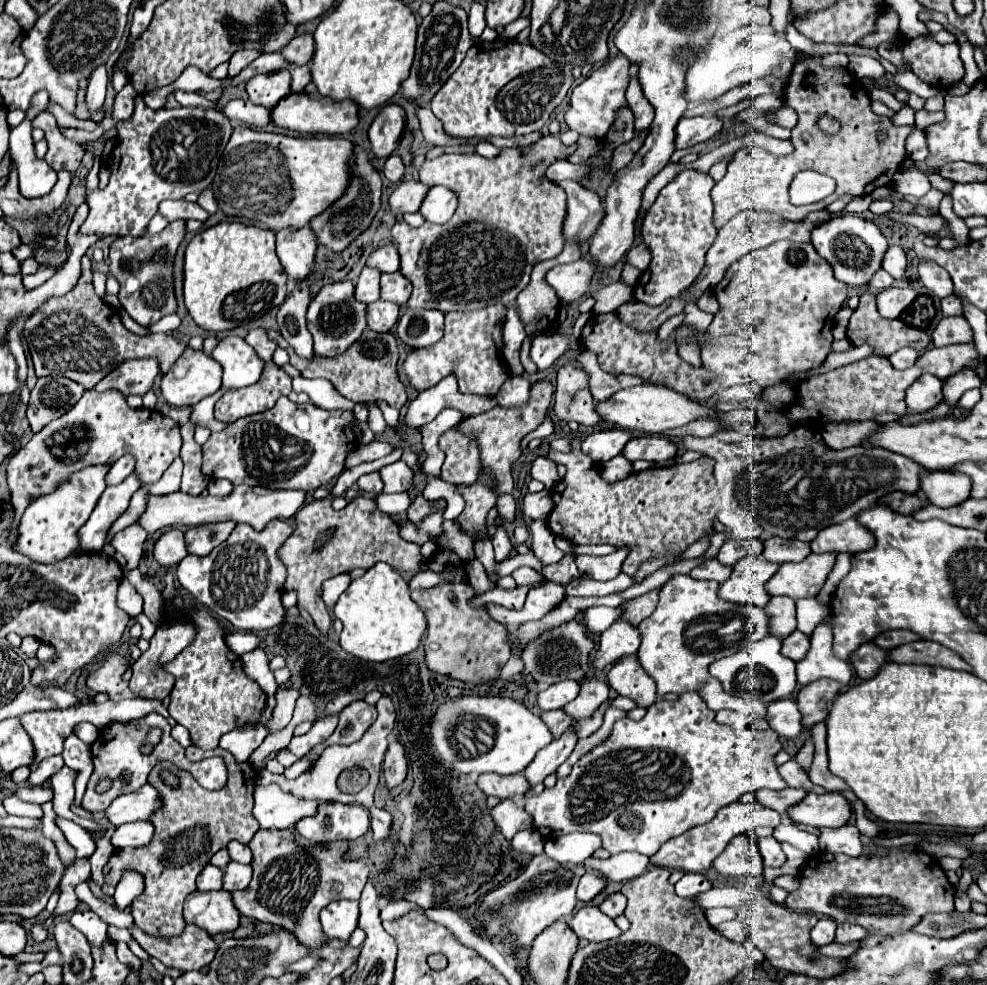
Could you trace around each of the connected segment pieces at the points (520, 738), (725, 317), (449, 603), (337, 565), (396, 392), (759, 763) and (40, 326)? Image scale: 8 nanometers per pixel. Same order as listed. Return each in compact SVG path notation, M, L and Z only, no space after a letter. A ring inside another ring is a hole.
M464 696L441 704L429 723L431 747L462 774L516 774L522 772L536 752L552 742L552 734L538 714L532 714L524 704L502 696ZM472 714L472 736L454 736L456 748L450 748L450 728L456 726L456 716Z
M780 240L736 260L724 274L722 282L714 288L714 294L720 308L708 326L710 342L702 350L702 366L716 376L720 388L748 382L766 388L782 382L792 372L816 368L826 360L832 344L834 316L848 298L848 286L834 278L832 266L820 258L812 244Z
M440 584L428 590L414 590L412 600L420 606L420 610L426 616L428 628L426 628L426 664L432 672L438 674L450 674L452 678L464 680L464 682L488 682L490 678L498 678L500 670L510 658L510 646L508 646L508 628L492 620L484 608L470 608L468 600L474 596L474 590L470 584Z
M356 496L354 500L348 502L348 506L344 510L338 510L338 512L332 510L328 498L326 500L312 500L312 502L304 504L300 508L300 512L296 512L294 522L296 522L296 528L294 528L292 536L280 546L280 552L278 552L282 564L286 566L286 572L288 572L286 582L284 582L284 592L294 590L298 594L296 608L298 610L308 610L308 614L316 622L316 628L322 634L328 634L328 630L332 626L328 610L326 610L326 606L324 606L324 602L320 598L320 586L322 586L324 580L328 580L328 578L332 578L336 574L350 572L354 568L370 568L376 562L386 562L398 572L418 572L422 568L422 564L424 564L424 556L420 554L420 546L412 544L412 542L406 542L400 536L400 526L388 514L378 510L376 502L372 498L368 498L368 496Z
M268 330L268 336L278 342L278 346L286 348L290 354L290 364L302 372L304 378L326 378L330 380L336 390L354 402L368 402L368 400L386 400L392 408L402 408L408 402L406 396L406 384L400 380L396 364L398 364L398 342L392 332L378 334L374 330L364 330L364 334L340 356L336 358L322 358L314 356L312 360L302 360L298 358L292 348L284 342L280 332Z
M684 692L684 694L680 694L678 700L674 700L674 702L658 700L656 704L652 704L652 706L648 708L646 716L644 716L642 720L638 720L638 722L634 722L634 720L630 720L630 718L616 720L610 738L608 738L604 744L596 746L596 748L594 748L592 752L588 752L586 756L582 756L582 758L574 764L570 776L558 780L554 788L546 788L540 796L534 796L534 794L528 794L528 796L526 796L526 812L532 816L534 828L536 828L544 838L558 838L558 836L562 836L562 832L564 832L564 834L568 834L568 832L594 832L594 834L598 834L598 836L602 838L602 844L604 844L602 848L608 850L610 854L618 854L618 852L630 850L630 852L640 852L640 854L652 856L652 854L660 848L662 842L666 842L666 840L670 840L670 838L674 838L674 836L680 836L680 834L684 834L686 830L690 830L690 828L694 828L694 826L700 826L700 824L710 822L710 820L714 818L714 814L716 814L718 808L722 808L722 806L726 806L726 804L730 804L730 802L736 802L744 792L756 792L758 788L772 788L772 790L782 790L782 788L786 788L786 782L780 778L780 774L778 774L778 770L776 770L776 764L772 762L772 756L782 748L782 744L780 744L776 732L764 730L764 732L758 732L756 738L754 738L754 734L750 734L749 736L749 727L758 730L754 728L754 726L751 726L754 718L765 718L767 708L764 708L764 714L762 714L762 716L756 716L756 714L748 712L748 704L760 702L760 700L751 699L744 700L744 702L742 710L737 712L738 715L734 718L734 723L730 724L736 732L734 732L730 726L724 726L722 723L718 724L718 722L714 720L716 712L710 710L710 708L704 704L704 698L702 698L698 692Z
M88 256L82 258L82 276L78 284L66 296L56 296L34 312L24 324L24 338L34 360L36 376L66 376L86 390L94 388L108 372L128 358L154 358L160 366L160 374L166 374L186 348L180 338L170 334L136 336L128 332L116 310L96 296Z

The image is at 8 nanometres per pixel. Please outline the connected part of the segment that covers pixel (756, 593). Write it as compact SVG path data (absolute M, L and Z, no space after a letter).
M748 556L734 564L730 578L720 586L718 596L734 604L756 604L764 608L770 600L764 590L764 582L776 574L778 566L764 560L762 556Z

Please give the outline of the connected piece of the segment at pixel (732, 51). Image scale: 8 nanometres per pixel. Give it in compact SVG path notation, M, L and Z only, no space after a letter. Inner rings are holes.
M772 26L740 28L736 32L730 32L724 38L712 40L708 44L708 48L704 52L700 52L696 64L688 70L684 98L688 102L714 100L736 86L742 86L750 80L758 80L758 78L772 74L772 68L778 66L782 56L788 56L792 62L796 62L796 58L798 58L796 54L798 54L798 50L794 50L784 38L776 36Z

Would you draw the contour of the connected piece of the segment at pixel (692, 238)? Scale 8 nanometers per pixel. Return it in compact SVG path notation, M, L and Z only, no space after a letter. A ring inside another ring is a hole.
M684 170L660 190L656 206L646 212L642 221L642 242L650 248L652 262L634 286L634 298L638 302L657 306L666 298L680 296L700 274L704 256L718 234L718 230L712 226L712 188L714 180L710 174Z

